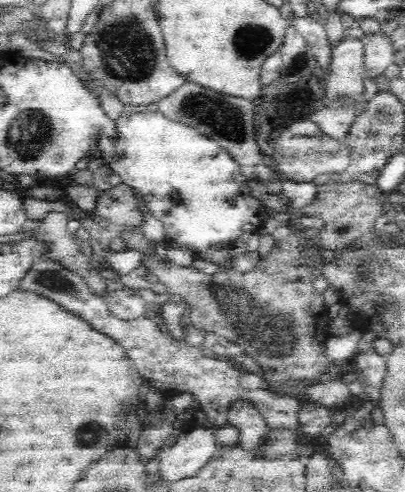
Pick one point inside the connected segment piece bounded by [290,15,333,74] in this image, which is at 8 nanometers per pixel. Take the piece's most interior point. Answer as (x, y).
(311, 28)

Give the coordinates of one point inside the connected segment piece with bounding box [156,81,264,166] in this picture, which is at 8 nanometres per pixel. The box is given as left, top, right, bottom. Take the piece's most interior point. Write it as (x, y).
(228, 120)

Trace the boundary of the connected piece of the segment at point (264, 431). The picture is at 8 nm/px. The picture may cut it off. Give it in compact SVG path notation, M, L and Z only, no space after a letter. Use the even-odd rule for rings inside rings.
M239 401L228 411L228 423L239 432L237 446L249 451L260 450L270 442L270 430L264 417L248 402Z

